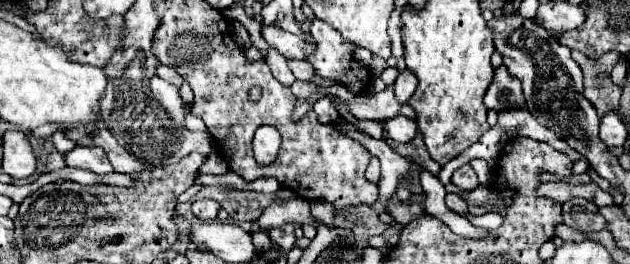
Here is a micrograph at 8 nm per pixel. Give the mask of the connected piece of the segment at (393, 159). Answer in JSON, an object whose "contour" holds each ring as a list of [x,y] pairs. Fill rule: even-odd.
{"contour":[[[339,119],[339,131],[343,135],[353,137],[357,143],[361,143],[371,155],[375,155],[381,161],[381,179],[377,185],[379,185],[379,201],[385,205],[391,199],[391,195],[397,189],[403,175],[409,171],[411,161],[397,155],[385,141],[377,141],[369,135],[363,135],[361,131],[357,131],[355,125],[347,123],[345,119]]]}

